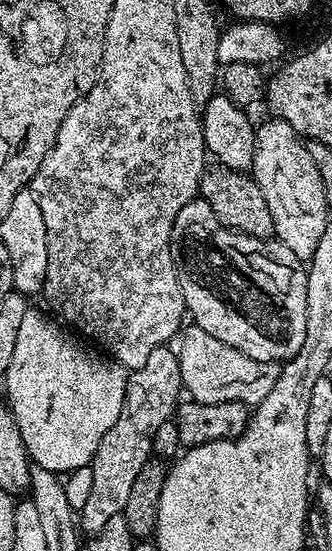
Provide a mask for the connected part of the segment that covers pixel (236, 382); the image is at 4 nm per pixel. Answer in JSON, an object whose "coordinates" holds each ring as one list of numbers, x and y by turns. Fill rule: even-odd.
{"coordinates":[[192,324,184,327,180,342,177,359,181,369,181,384,184,393,194,402,243,402,253,408,263,401,267,392,271,392,271,388,275,388,275,380,279,373,278,363,251,360,251,356,231,348,231,344,223,344,223,340,215,340,215,336]]}

